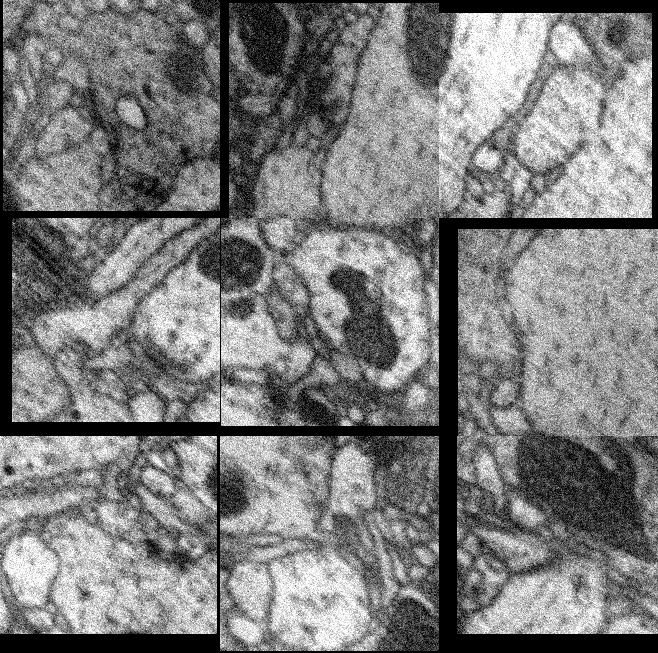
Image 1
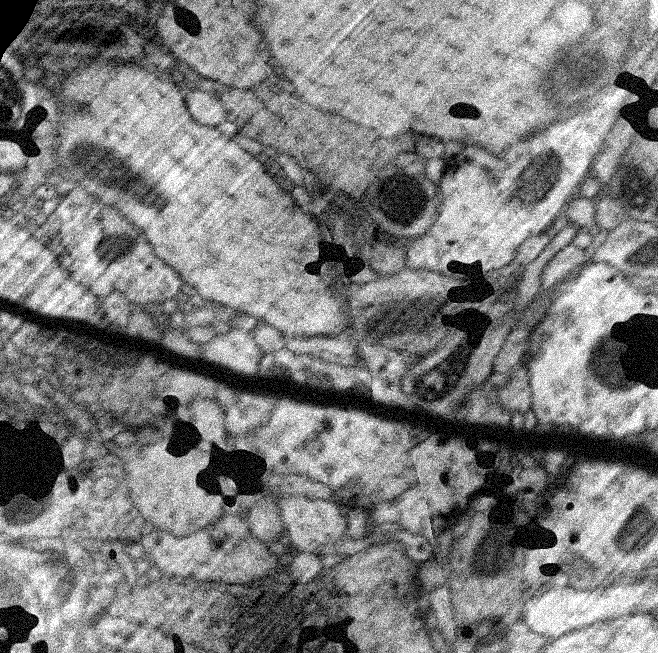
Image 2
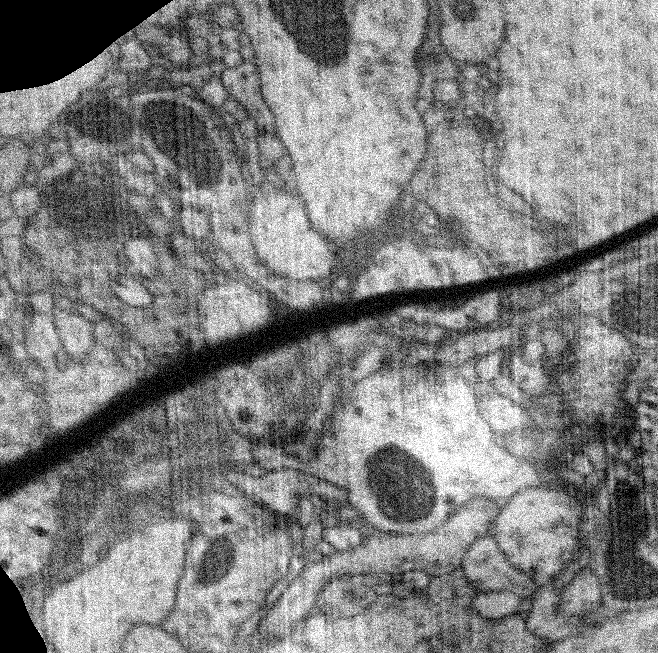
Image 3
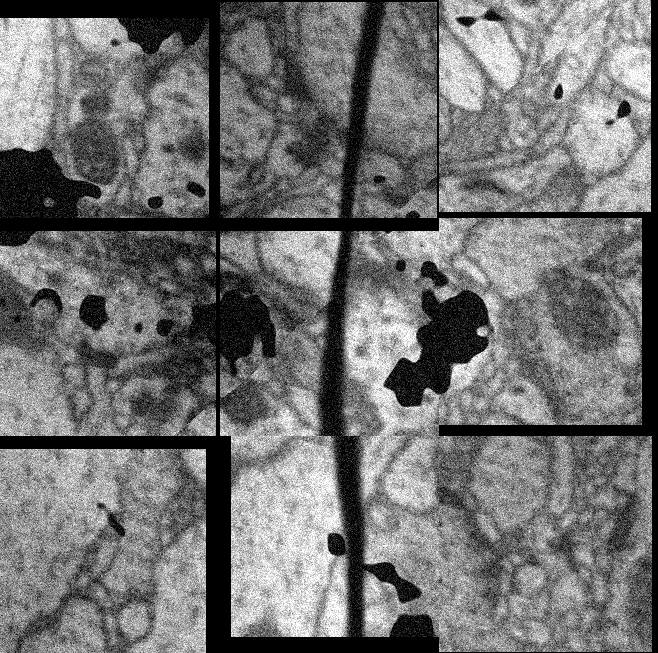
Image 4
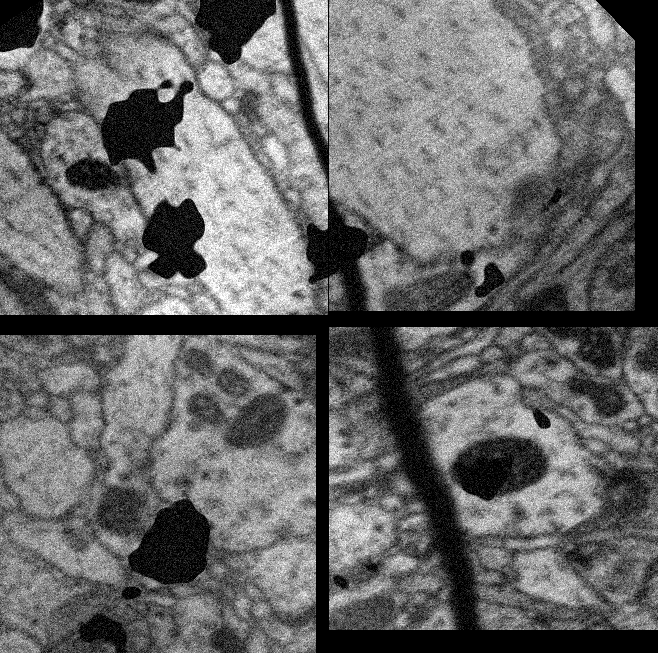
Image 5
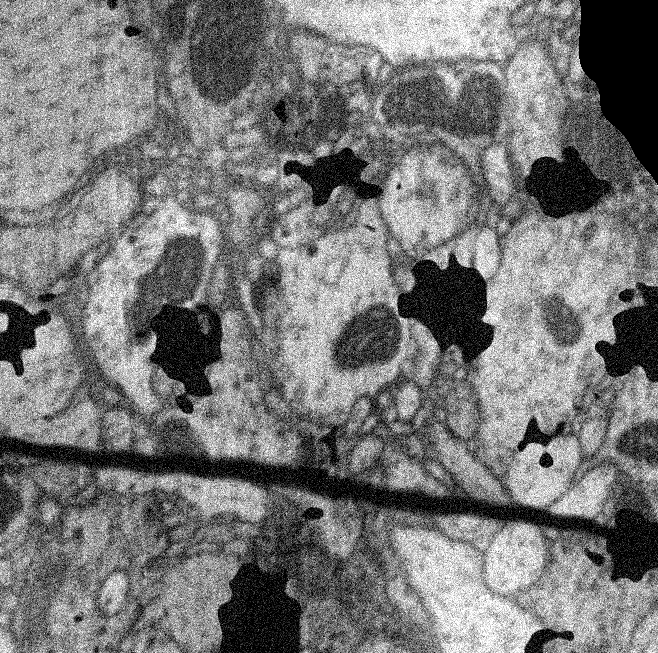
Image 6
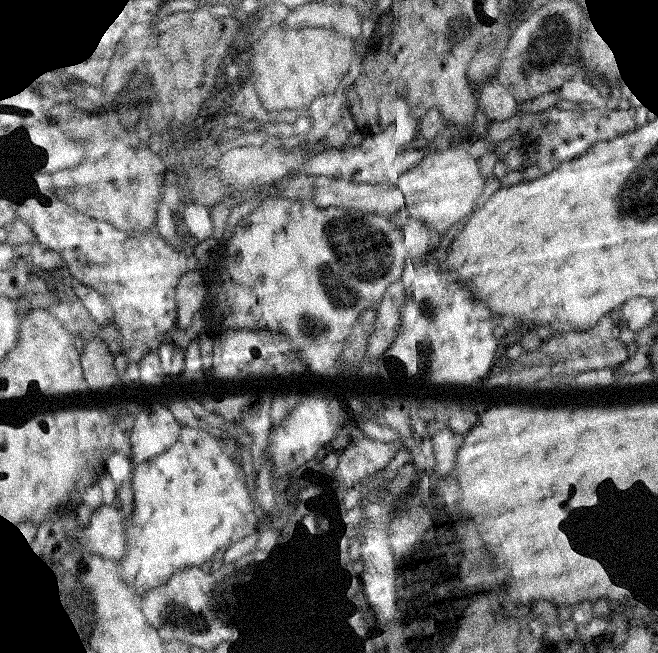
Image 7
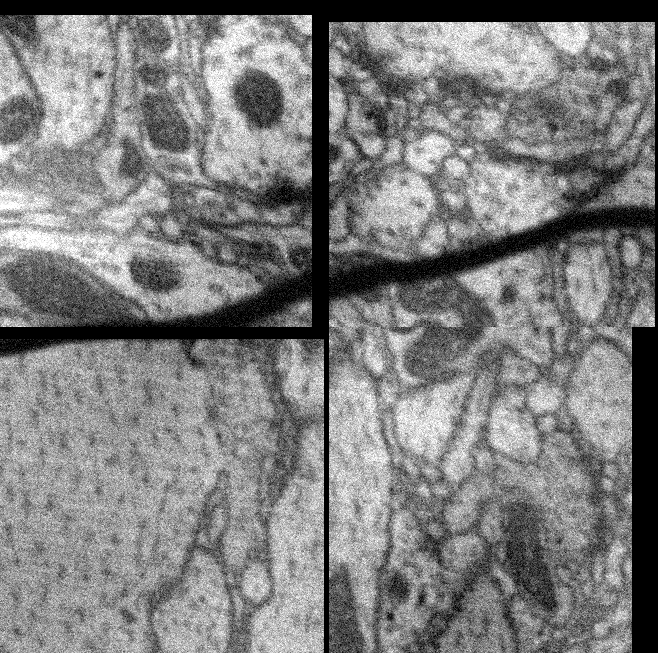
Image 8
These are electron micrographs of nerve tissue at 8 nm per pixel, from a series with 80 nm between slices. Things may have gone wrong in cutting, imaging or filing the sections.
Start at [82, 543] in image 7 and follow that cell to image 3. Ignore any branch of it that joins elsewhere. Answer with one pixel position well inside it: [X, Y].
[583, 594]

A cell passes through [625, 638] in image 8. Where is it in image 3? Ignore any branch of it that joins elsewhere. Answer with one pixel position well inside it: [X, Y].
[0, 173]

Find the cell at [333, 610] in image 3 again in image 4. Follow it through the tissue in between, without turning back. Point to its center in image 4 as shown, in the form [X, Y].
[378, 166]

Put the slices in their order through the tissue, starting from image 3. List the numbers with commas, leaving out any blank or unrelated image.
3, 6, 1, 7, 4, 8, 2, 5

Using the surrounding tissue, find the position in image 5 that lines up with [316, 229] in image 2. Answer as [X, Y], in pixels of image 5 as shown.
[283, 223]

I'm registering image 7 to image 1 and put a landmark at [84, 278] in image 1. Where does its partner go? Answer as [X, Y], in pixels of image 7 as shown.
[237, 141]

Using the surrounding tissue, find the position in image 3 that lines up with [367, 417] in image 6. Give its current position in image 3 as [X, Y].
[333, 499]

